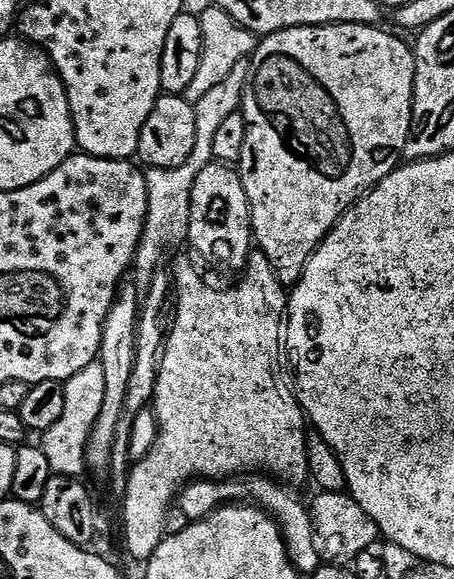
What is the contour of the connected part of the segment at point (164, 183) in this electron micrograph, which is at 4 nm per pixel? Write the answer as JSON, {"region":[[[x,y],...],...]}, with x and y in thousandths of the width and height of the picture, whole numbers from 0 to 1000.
{"region":[[[443,228],[427,242],[427,263],[410,283],[401,283],[381,294],[328,292],[322,306],[326,311],[326,371],[317,389],[317,406],[308,425],[300,432],[295,454],[295,489],[308,511],[326,506],[339,477],[355,465],[352,451],[361,446],[361,435],[374,418],[405,418],[419,394],[419,339],[427,325],[427,311],[445,290],[454,290],[467,269],[467,233]]]}

